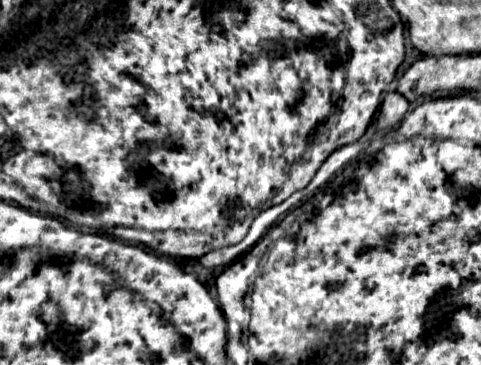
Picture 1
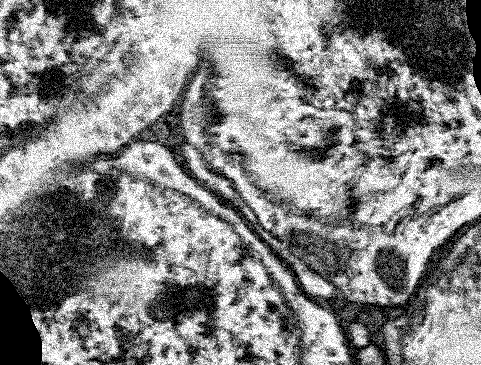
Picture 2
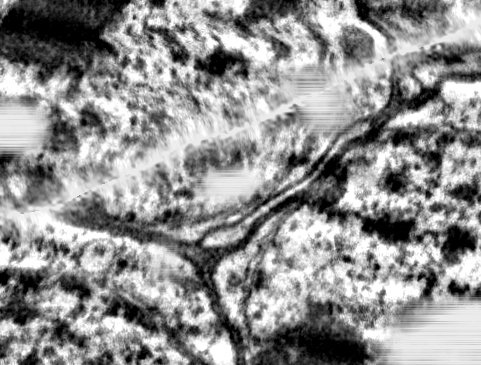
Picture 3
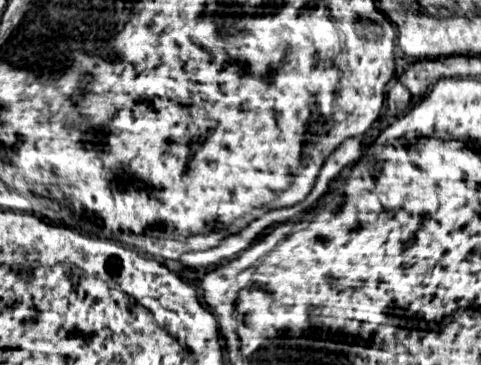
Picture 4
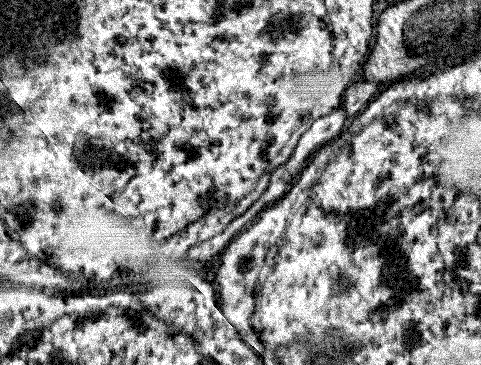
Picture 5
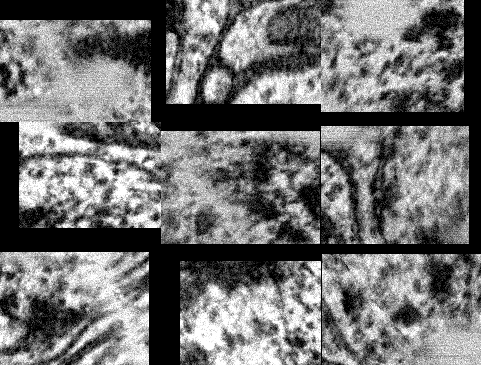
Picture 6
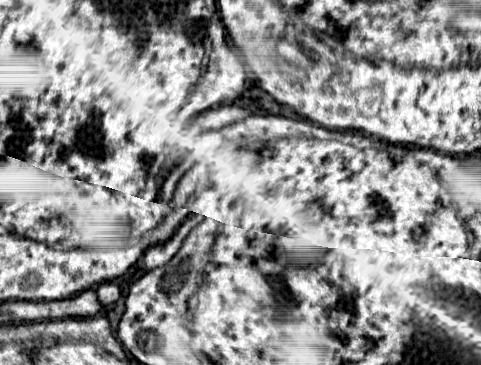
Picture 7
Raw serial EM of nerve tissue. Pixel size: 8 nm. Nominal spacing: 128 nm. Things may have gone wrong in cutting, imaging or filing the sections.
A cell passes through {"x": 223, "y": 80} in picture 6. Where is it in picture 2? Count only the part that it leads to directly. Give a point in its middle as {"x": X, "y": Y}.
{"x": 358, "y": 336}

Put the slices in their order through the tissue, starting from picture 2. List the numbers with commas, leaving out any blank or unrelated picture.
2, 7, 3, 4, 1, 6, 5

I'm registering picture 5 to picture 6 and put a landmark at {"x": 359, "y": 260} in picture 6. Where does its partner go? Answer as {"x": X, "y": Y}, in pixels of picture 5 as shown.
{"x": 58, "y": 196}

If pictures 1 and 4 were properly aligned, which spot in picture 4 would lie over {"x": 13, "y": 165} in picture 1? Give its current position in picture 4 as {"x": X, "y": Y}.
{"x": 10, "y": 170}

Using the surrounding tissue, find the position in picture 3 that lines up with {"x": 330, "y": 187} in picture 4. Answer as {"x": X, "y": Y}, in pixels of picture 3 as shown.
{"x": 334, "y": 169}

